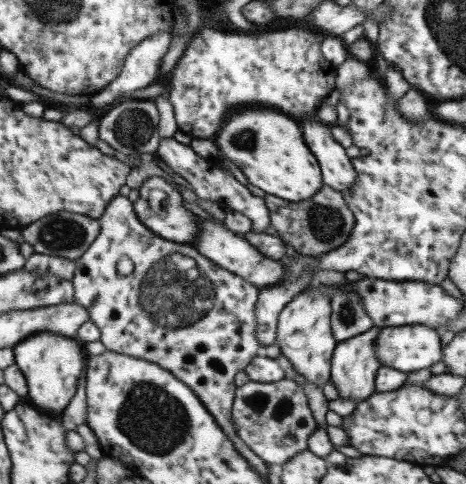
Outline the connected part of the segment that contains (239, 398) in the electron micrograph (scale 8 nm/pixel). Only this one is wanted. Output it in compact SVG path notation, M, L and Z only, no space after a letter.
M286 378L273 383L257 383L248 380L243 386L235 387L230 413L237 437L261 460L269 464L282 465L298 452L305 450L307 440L316 427L303 389L294 380Z

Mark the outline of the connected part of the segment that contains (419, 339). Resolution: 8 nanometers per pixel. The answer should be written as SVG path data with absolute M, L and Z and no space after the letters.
M421 324L379 327L373 348L381 365L406 374L410 374L414 370L430 367L442 358L440 332Z

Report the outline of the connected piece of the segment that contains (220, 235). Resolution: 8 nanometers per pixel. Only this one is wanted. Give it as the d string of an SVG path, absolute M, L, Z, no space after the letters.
M201 220L199 222L199 234L197 234L197 238L193 239L193 244L191 245L197 249L197 252L201 253L201 256L232 272L234 275L240 276L241 279L251 283L259 290L280 281L286 269L283 261L263 256L256 248L253 248L252 244L237 236L237 234L229 232L225 226L217 224L217 222Z

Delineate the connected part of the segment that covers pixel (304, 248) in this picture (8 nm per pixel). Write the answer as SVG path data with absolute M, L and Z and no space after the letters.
M325 184L311 198L301 202L287 202L269 194L265 194L262 200L269 211L270 226L277 231L284 244L291 245L296 253L302 255L324 255L336 249L349 238L353 228L354 218L343 201L342 194L331 190Z

